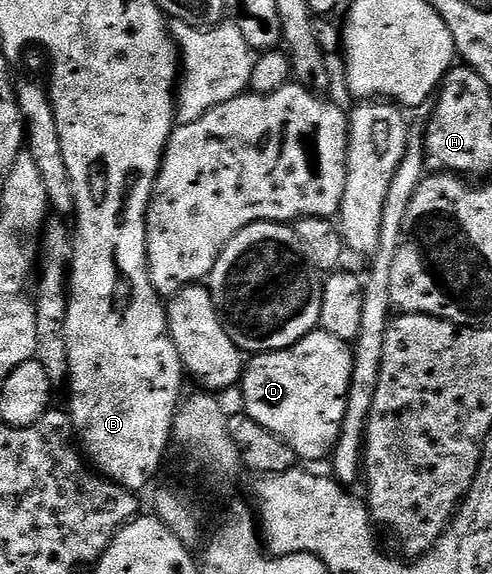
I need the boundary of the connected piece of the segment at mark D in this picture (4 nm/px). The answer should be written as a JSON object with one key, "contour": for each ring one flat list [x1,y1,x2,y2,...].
{"contour":[[312,331,293,347,257,353,248,360,239,384,239,392,245,398,244,414,287,441,298,460,328,460,345,422,352,373,350,344,326,331]]}

